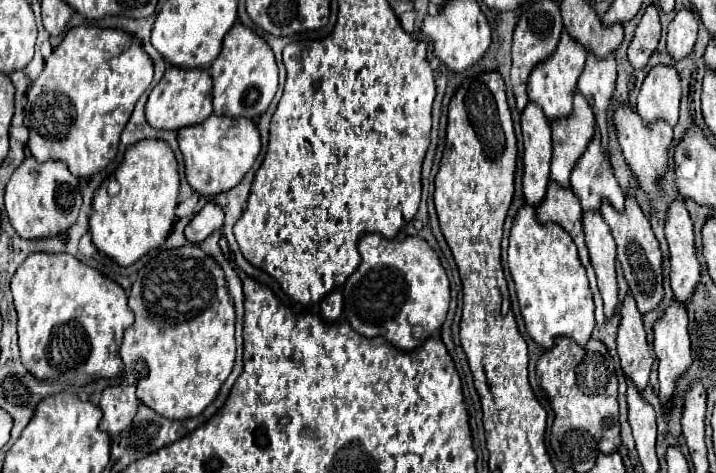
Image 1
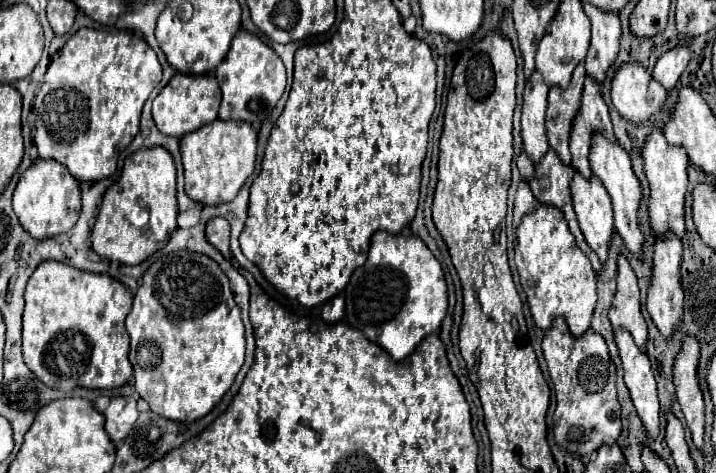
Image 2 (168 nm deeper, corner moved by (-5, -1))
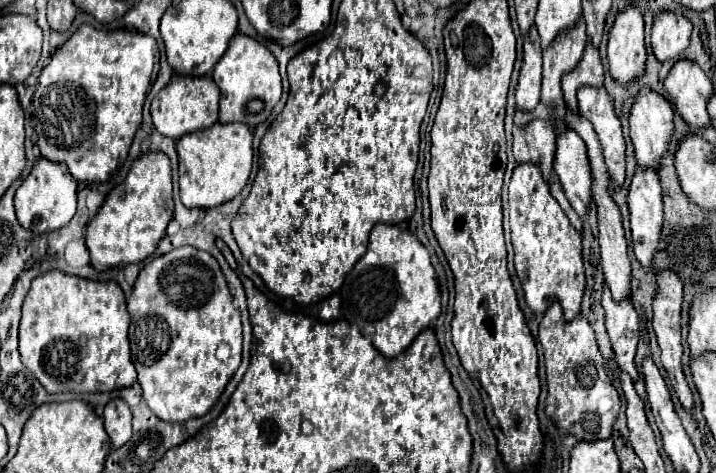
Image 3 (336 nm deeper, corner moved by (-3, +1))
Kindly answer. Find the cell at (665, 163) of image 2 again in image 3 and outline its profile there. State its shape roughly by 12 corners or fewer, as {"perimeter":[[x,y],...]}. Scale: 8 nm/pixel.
{"perimeter":[[642,90],[630,112],[640,168],[660,170],[674,136],[670,102]]}

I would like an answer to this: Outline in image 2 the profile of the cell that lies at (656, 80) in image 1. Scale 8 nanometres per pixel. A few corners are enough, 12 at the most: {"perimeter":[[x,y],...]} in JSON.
{"perimeter":[[690,50],[664,52],[652,76],[672,90],[688,66]]}

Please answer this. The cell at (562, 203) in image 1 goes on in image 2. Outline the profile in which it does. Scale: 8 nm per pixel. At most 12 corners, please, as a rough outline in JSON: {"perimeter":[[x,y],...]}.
{"perimeter":[[552,148],[534,164],[530,190],[564,212],[580,250],[600,270],[586,244],[570,198],[574,168]]}

